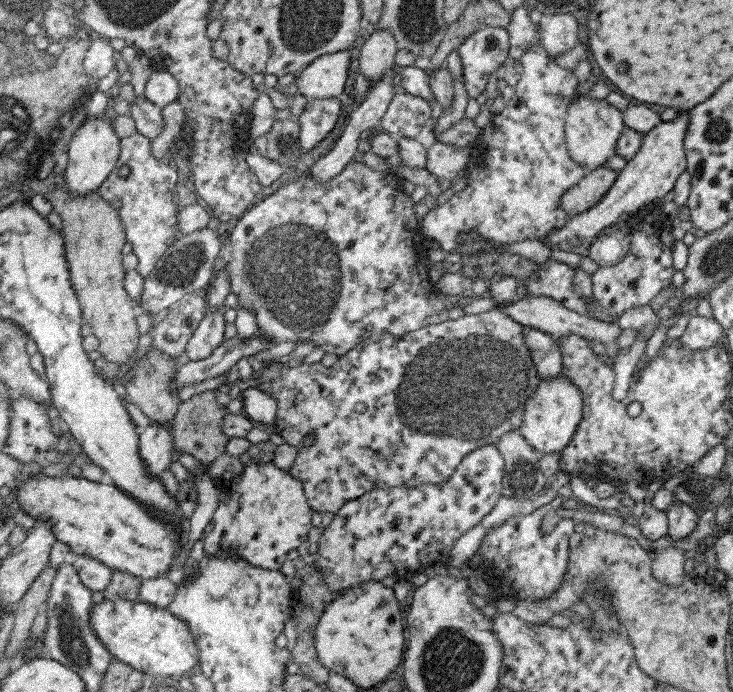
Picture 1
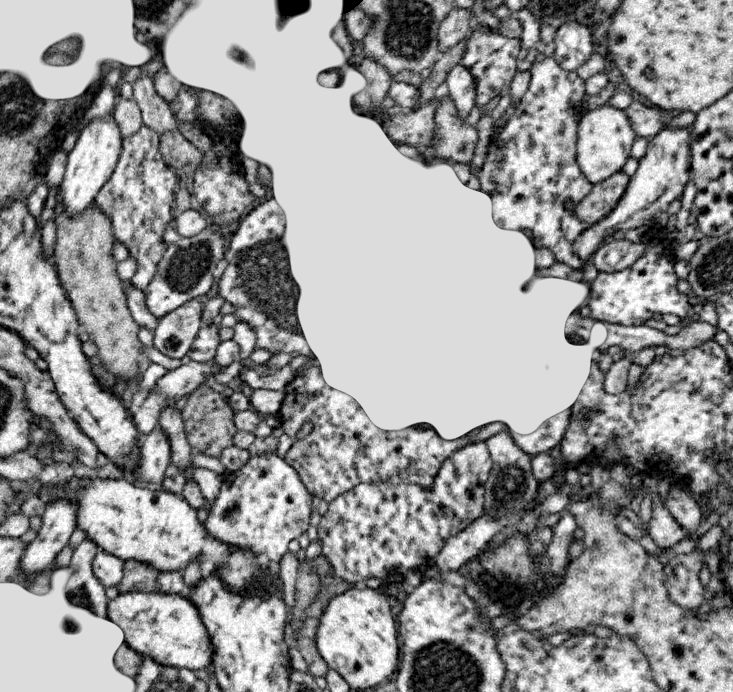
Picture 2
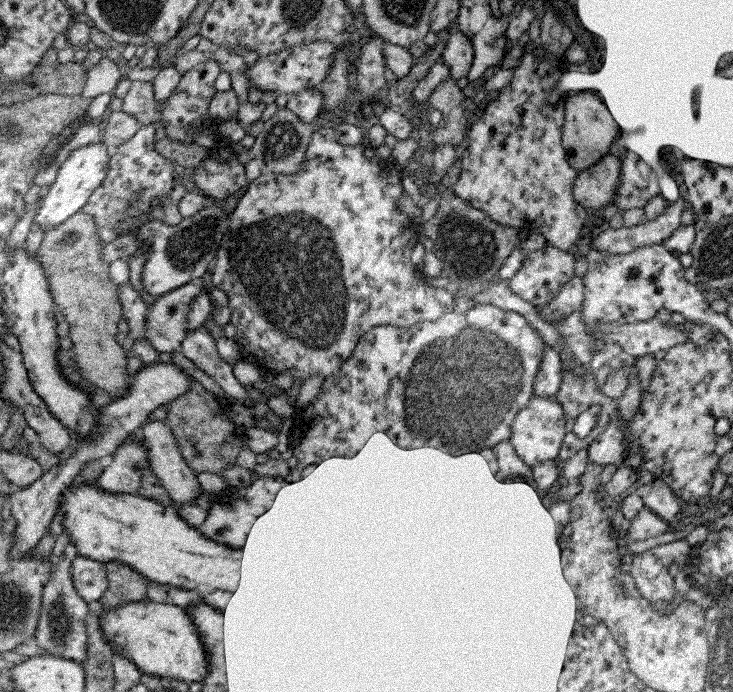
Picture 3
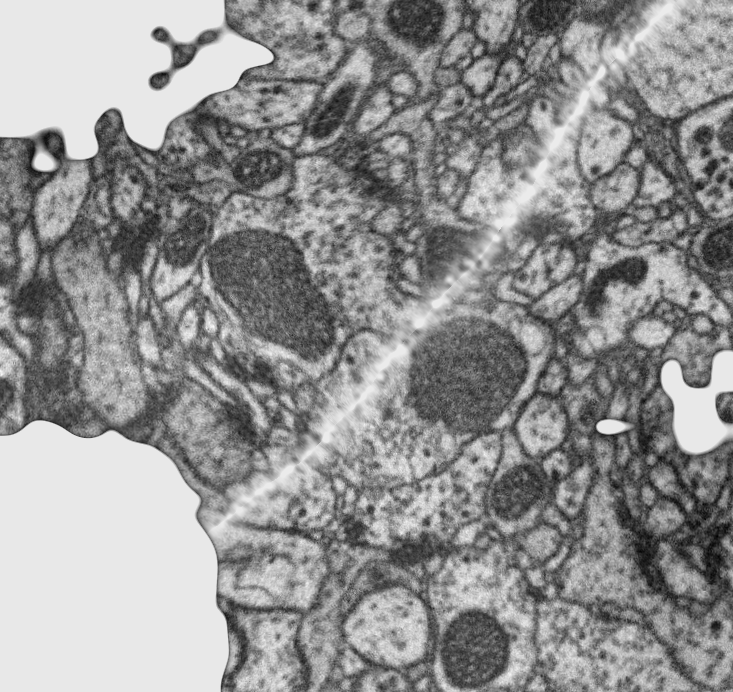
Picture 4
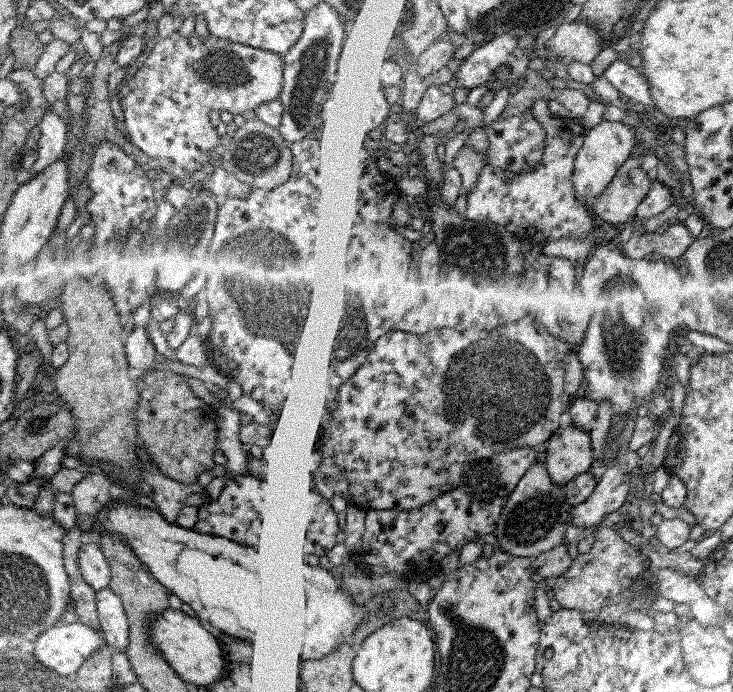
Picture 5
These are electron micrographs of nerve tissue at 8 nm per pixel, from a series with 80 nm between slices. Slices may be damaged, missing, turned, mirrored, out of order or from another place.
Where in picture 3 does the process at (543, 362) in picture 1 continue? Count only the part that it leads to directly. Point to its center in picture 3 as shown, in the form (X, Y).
(547, 381)

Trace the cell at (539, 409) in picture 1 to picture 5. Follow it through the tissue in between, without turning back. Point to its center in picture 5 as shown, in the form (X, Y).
(568, 456)

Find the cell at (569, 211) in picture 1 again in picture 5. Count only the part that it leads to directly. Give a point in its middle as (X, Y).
(617, 205)

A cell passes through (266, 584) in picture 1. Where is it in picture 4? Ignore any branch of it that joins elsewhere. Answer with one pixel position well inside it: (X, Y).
(270, 682)

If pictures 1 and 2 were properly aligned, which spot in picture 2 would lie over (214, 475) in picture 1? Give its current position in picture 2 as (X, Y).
(221, 465)

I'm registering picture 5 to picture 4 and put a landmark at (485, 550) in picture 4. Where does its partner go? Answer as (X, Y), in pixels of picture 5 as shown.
(492, 568)

